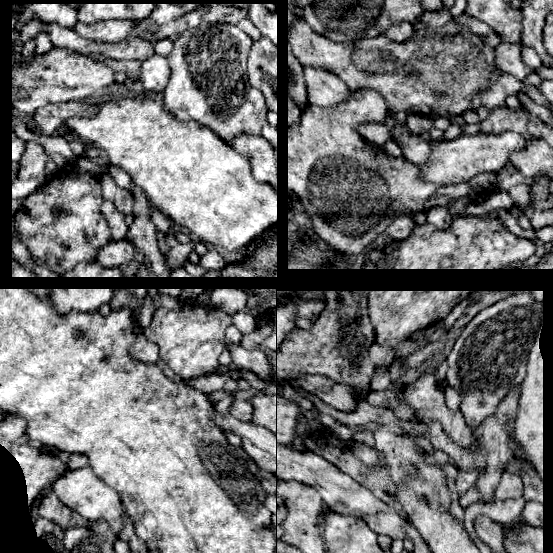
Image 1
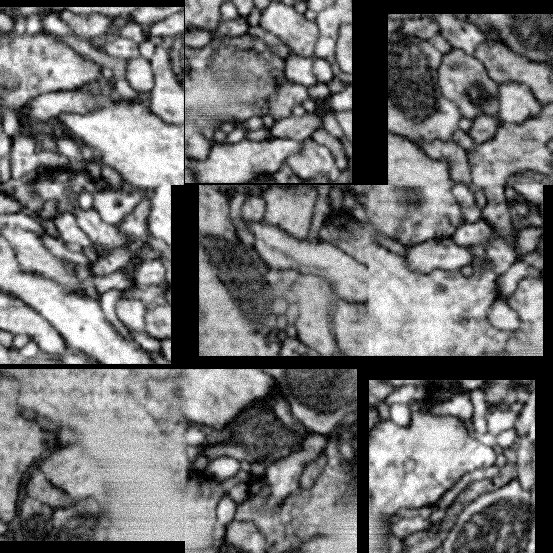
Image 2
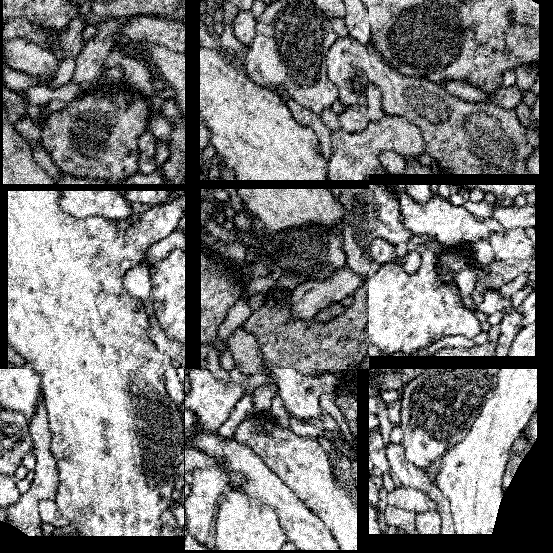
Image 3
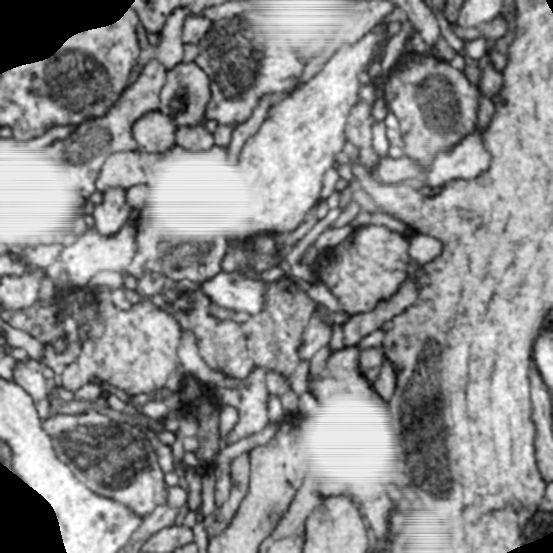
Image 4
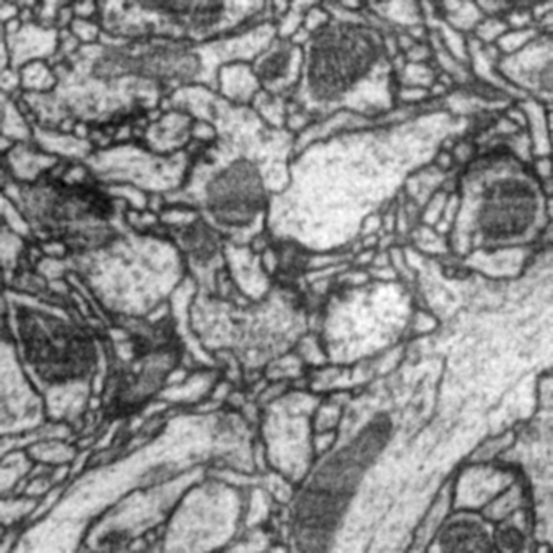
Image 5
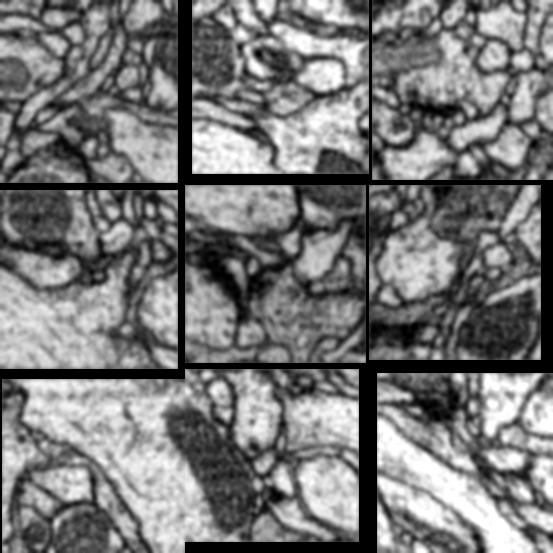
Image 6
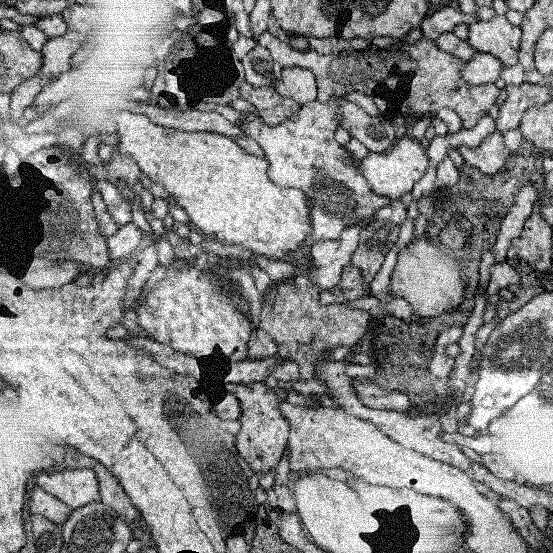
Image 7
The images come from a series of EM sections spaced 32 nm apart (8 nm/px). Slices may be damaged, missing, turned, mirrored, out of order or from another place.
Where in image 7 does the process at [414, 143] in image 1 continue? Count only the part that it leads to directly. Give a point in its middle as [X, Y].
[371, 131]

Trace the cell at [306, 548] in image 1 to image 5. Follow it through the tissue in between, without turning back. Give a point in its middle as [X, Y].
[257, 501]

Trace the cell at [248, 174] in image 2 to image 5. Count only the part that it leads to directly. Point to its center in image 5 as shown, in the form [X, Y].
[127, 164]

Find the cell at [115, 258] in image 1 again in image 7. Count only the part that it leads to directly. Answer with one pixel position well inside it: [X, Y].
[123, 245]

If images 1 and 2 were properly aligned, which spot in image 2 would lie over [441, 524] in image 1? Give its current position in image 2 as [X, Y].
[74, 311]

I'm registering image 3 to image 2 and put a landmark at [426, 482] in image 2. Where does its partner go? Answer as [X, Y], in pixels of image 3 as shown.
[407, 330]

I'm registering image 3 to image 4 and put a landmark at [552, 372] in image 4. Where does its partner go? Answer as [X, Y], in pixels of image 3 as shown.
[21, 397]

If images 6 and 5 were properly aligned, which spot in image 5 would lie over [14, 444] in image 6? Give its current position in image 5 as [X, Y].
[538, 438]

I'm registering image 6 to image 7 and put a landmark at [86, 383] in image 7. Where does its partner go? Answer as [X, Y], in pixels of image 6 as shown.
[94, 387]

